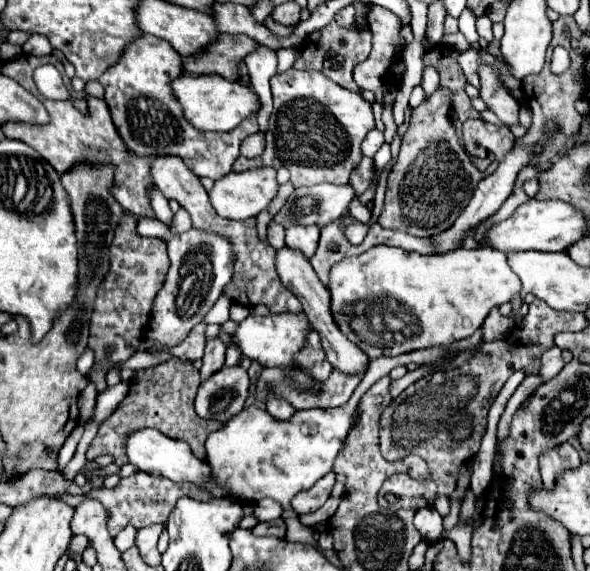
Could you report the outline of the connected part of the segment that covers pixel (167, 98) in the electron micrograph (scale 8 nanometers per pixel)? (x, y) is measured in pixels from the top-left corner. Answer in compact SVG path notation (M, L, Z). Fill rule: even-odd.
M140 32L140 36L126 44L122 56L98 78L98 82L106 90L104 100L110 108L114 126L130 152L136 156L178 154L196 176L212 178L216 182L232 170L234 160L240 156L242 140L258 132L256 112L242 120L232 132L200 132L182 116L182 108L168 86L180 74L184 74L182 58L170 42Z

